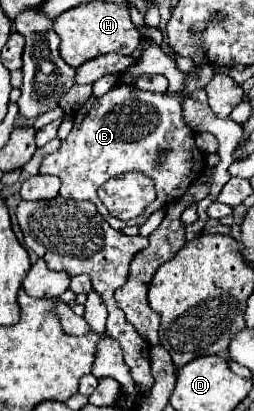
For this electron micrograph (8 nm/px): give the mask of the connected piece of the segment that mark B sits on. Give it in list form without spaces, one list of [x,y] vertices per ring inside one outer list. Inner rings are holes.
[[[208,63],[196,65],[196,73],[184,75],[184,89],[178,93],[150,93],[140,89],[130,89],[130,85],[118,83],[114,85],[106,95],[102,97],[90,97],[90,101],[80,107],[74,115],[74,127],[70,135],[62,141],[62,147],[46,155],[40,173],[42,175],[56,175],[62,181],[62,197],[72,199],[86,199],[92,201],[102,215],[106,215],[106,221],[114,229],[122,229],[126,225],[142,225],[146,219],[182,197],[182,193],[188,189],[190,183],[194,183],[206,169],[206,155],[196,147],[194,131],[182,117],[182,103],[186,97],[190,97],[198,89],[206,89],[206,85],[214,77],[214,69]],[[160,151],[168,151],[162,165],[154,165],[154,159]],[[122,171],[140,171],[148,177],[152,177],[158,199],[136,219],[122,221],[114,215],[108,215],[106,209],[102,209],[100,199],[96,195],[96,189],[108,181],[110,177],[120,175]]]

